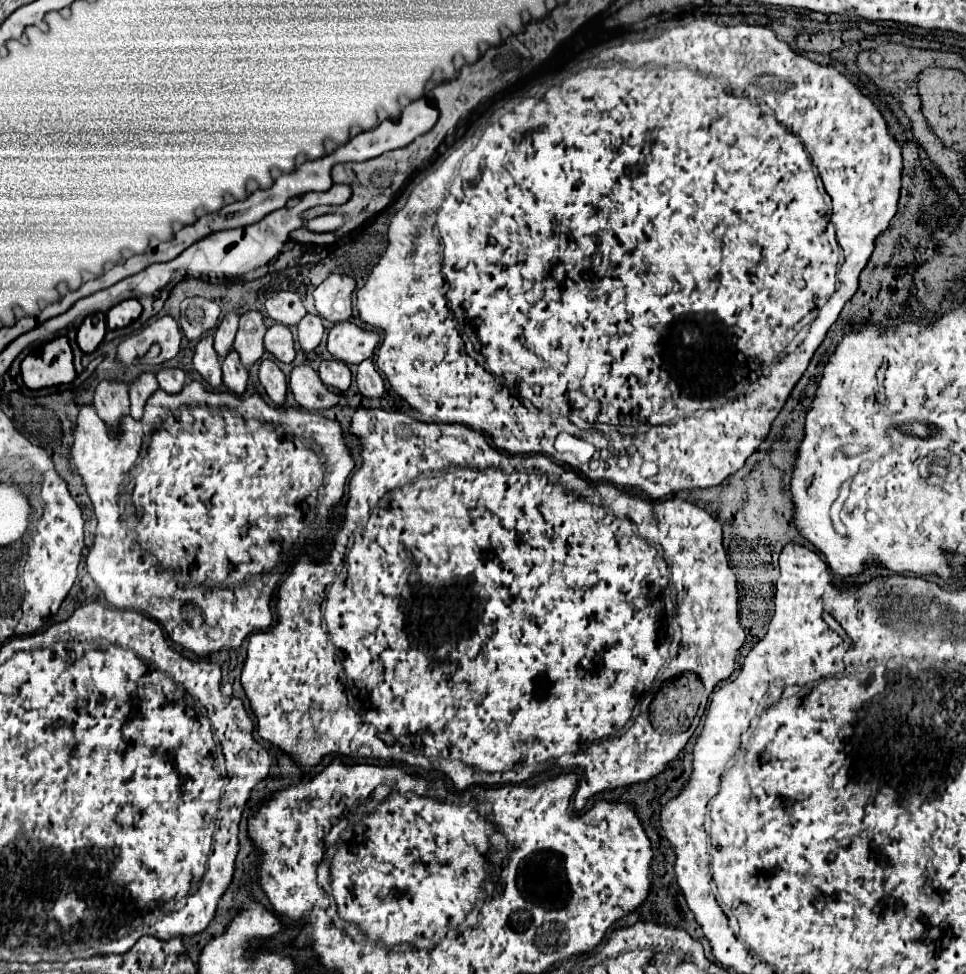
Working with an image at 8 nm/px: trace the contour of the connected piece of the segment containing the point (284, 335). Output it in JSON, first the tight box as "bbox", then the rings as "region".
{"bbox":[264,324,296,364],"region":[[[274,324],[272,328],[268,328],[264,336],[264,348],[284,364],[290,364],[296,358],[292,332],[282,324]]]}

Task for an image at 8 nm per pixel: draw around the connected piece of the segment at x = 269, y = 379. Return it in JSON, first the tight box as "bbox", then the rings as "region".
{"bbox":[258,360,286,406],"region":[[[262,360],[258,376],[260,376],[260,384],[264,386],[264,392],[272,400],[272,404],[284,406],[284,402],[286,402],[286,376],[278,368],[278,364],[274,360]]]}

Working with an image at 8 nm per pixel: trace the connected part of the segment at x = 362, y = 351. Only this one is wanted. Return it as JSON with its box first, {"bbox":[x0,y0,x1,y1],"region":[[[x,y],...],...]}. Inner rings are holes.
{"bbox":[328,320,380,364],"region":[[[346,320],[336,324],[328,334],[328,352],[344,364],[360,364],[370,358],[380,342],[380,336],[372,330],[362,330],[354,322]]]}

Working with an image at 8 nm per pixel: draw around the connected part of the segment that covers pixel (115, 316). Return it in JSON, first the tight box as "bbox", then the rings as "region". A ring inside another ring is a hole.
{"bbox":[106,300,142,330],"region":[[[124,300],[106,314],[106,322],[110,330],[116,330],[132,324],[134,320],[140,318],[140,314],[142,314],[142,306],[138,300]]]}

